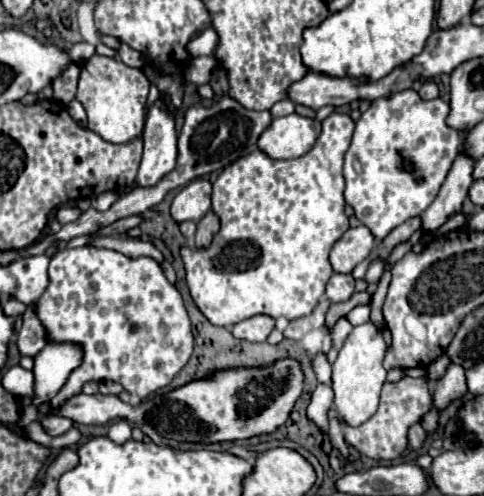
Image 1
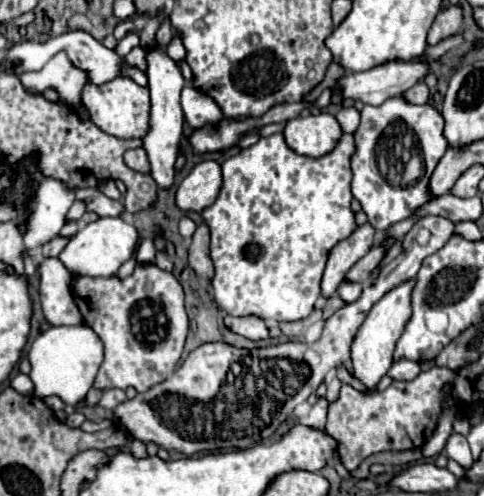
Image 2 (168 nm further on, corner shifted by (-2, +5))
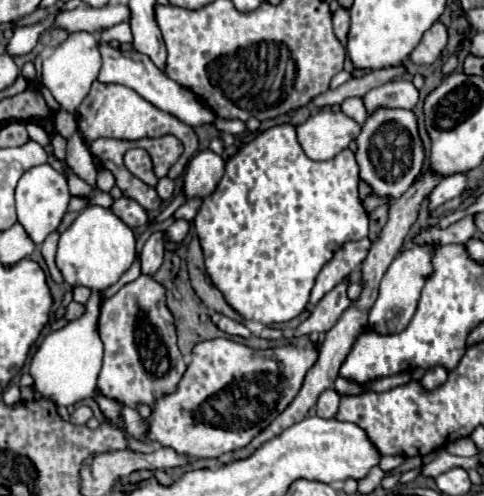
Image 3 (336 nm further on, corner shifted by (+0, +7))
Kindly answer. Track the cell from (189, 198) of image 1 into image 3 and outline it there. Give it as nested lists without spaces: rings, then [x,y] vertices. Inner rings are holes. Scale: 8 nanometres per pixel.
[[[212,150],[198,152],[188,164],[188,170],[184,176],[184,192],[188,198],[194,198],[194,196],[206,198],[216,190],[222,176],[224,176],[222,156]]]

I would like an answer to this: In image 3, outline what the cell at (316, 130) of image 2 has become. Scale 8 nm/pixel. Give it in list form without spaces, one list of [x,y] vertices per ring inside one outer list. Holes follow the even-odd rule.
[[[320,110],[296,128],[298,142],[310,160],[332,160],[360,134],[360,124],[342,112]]]

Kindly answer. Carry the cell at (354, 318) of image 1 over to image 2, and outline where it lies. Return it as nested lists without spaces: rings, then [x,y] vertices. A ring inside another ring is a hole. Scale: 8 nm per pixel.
[[[420,218],[406,234],[406,238],[402,238],[400,256],[388,262],[374,282],[364,284],[364,290],[356,302],[344,304],[340,310],[334,312],[334,316],[326,320],[322,338],[314,344],[294,344],[296,352],[290,354],[294,356],[292,362],[304,362],[310,370],[284,370],[284,344],[256,350],[240,350],[222,342],[202,344],[182,362],[180,368],[174,370],[170,378],[142,394],[136,394],[132,400],[118,404],[112,410],[118,424],[124,426],[124,430],[132,438],[138,438],[142,442],[154,442],[166,450],[176,450],[186,456],[234,446],[250,448],[270,440],[280,428],[280,424],[292,414],[292,410],[300,402],[304,402],[312,392],[316,392],[316,388],[330,370],[340,366],[350,370],[348,346],[370,308],[394,286],[412,280],[422,260],[440,250],[452,234],[454,224],[448,218]],[[422,228],[428,228],[432,234],[428,244],[424,246],[416,242],[416,234]],[[252,358],[256,358],[264,366],[262,376],[258,378],[256,374],[256,380],[252,380],[252,364],[248,364],[248,360]],[[244,372],[248,372],[248,378],[244,378]]]

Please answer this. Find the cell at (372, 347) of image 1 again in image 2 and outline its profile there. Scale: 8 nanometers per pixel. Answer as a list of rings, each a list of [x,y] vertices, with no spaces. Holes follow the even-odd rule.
[[[414,280],[410,282],[404,282],[396,288],[392,288],[384,298],[380,298],[372,310],[368,312],[366,320],[362,322],[362,326],[358,328],[356,336],[354,336],[354,342],[352,342],[352,374],[354,378],[358,378],[364,386],[366,386],[366,394],[372,394],[374,388],[378,386],[380,378],[388,374],[390,366],[392,366],[392,354],[394,354],[394,346],[396,346],[396,340],[400,338],[410,314],[412,314],[412,308],[410,308],[410,290],[414,286]]]

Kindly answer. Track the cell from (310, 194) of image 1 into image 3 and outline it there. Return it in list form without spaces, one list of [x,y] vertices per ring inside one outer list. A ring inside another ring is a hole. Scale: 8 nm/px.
[[[282,124],[282,126],[274,126],[270,130],[266,130],[264,134],[260,134],[258,138],[254,138],[250,144],[246,144],[242,150],[238,150],[238,154],[234,154],[228,162],[226,162],[226,174],[222,176],[218,188],[204,198],[196,218],[194,218],[194,228],[204,252],[204,260],[206,260],[206,272],[212,280],[212,284],[222,292],[222,296],[226,298],[226,302],[244,318],[244,320],[256,320],[262,324],[274,324],[274,322],[288,322],[292,318],[296,318],[308,304],[310,298],[310,290],[314,286],[314,280],[318,276],[318,272],[322,270],[322,266],[334,256],[334,252],[350,240],[362,240],[368,236],[368,214],[364,210],[362,200],[358,198],[358,182],[360,182],[360,174],[358,174],[358,162],[354,158],[354,154],[350,150],[342,150],[336,158],[326,160],[326,162],[314,162],[310,158],[304,156],[304,150],[300,148],[300,144],[296,142],[296,128],[290,124]]]

